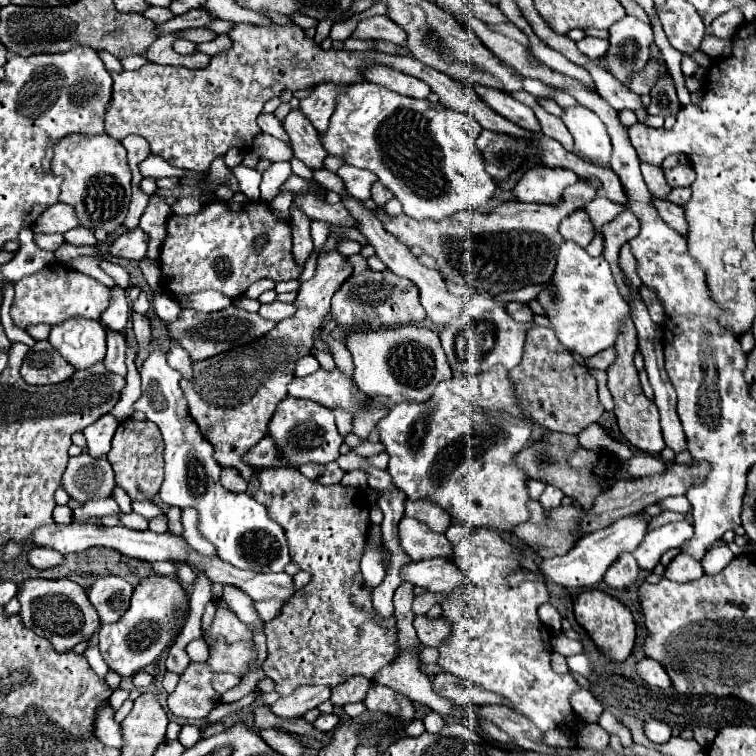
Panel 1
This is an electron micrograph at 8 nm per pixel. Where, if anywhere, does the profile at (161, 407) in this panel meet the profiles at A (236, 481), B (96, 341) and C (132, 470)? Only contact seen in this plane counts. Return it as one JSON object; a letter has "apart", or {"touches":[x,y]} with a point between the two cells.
{"A":{"touches":[228,489]},"B":"apart","C":{"touches":[163,451]}}

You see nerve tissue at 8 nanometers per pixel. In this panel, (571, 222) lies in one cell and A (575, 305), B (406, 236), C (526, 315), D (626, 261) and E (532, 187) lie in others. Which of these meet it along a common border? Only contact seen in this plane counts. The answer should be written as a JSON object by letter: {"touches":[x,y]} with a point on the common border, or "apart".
{"A":{"touches":[575,243]},"B":{"touches":[563,219]},"C":"apart","D":"apart","E":"apart"}

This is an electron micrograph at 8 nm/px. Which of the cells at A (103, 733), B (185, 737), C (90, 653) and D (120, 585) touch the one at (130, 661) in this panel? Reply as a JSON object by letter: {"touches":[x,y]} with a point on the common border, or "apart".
{"A":"apart","B":"apart","C":{"touches":[102,656]},"D":{"touches":[124,612]}}

